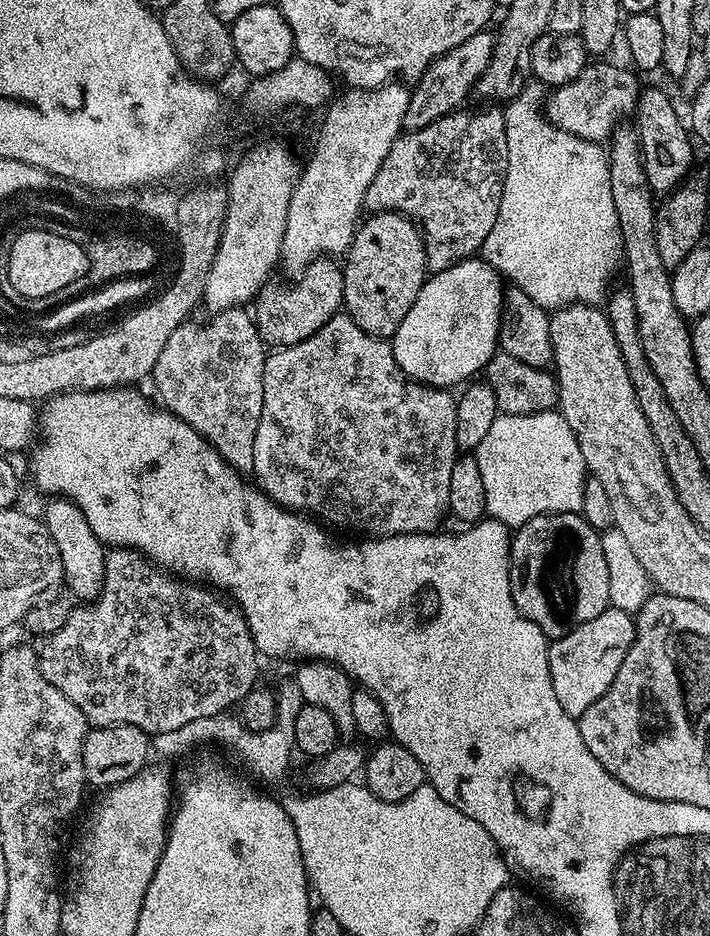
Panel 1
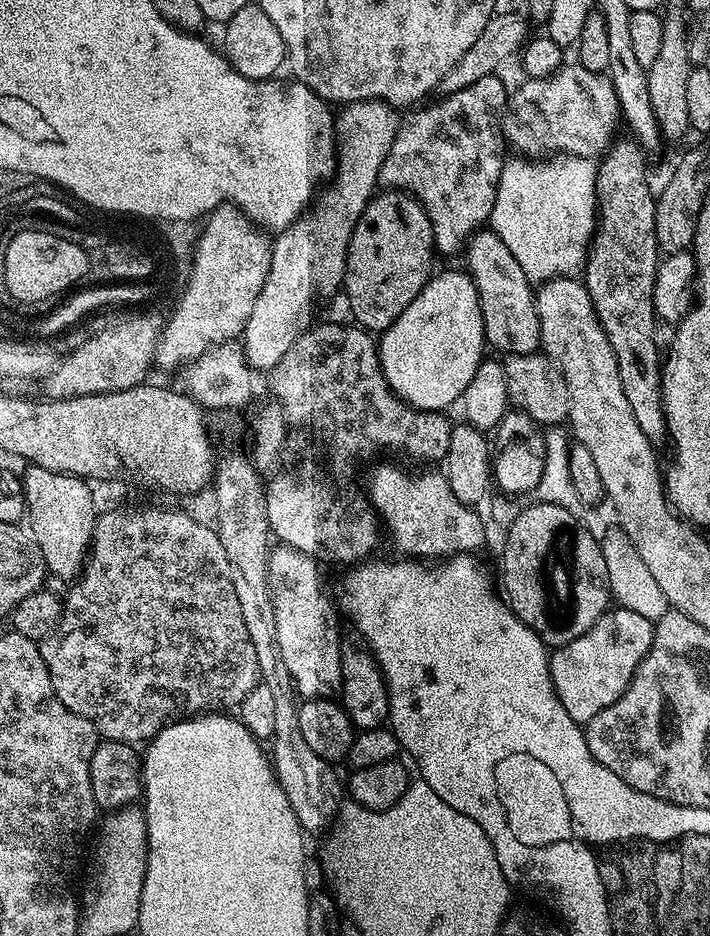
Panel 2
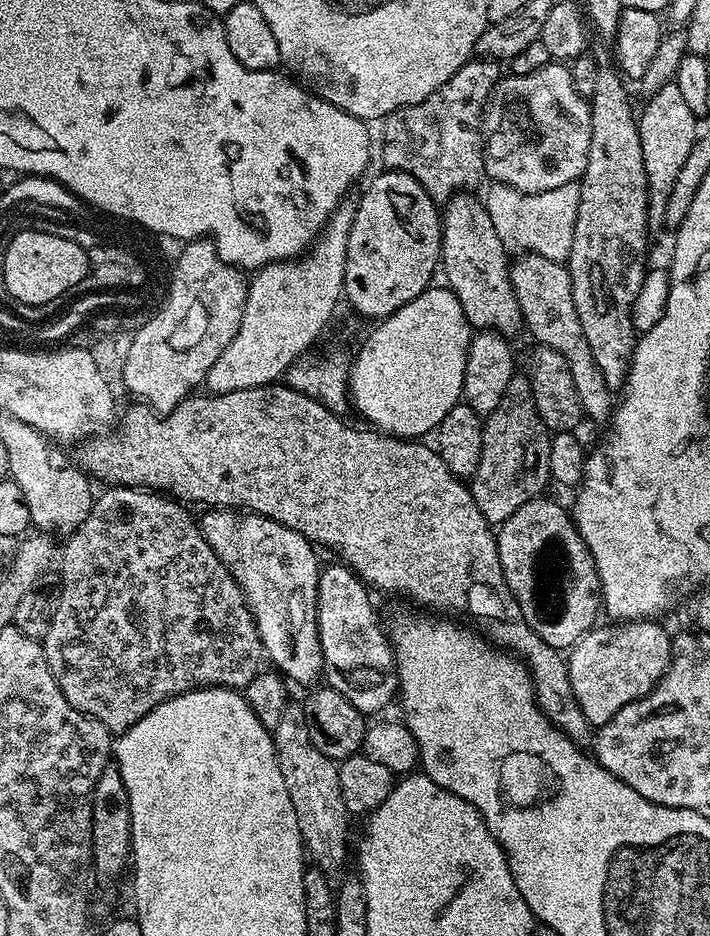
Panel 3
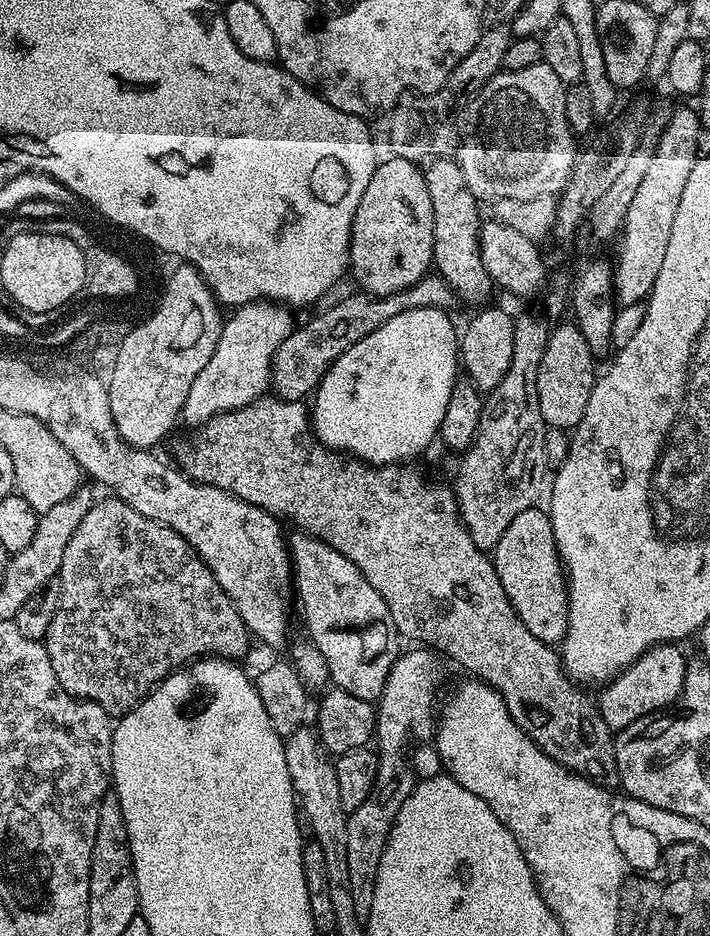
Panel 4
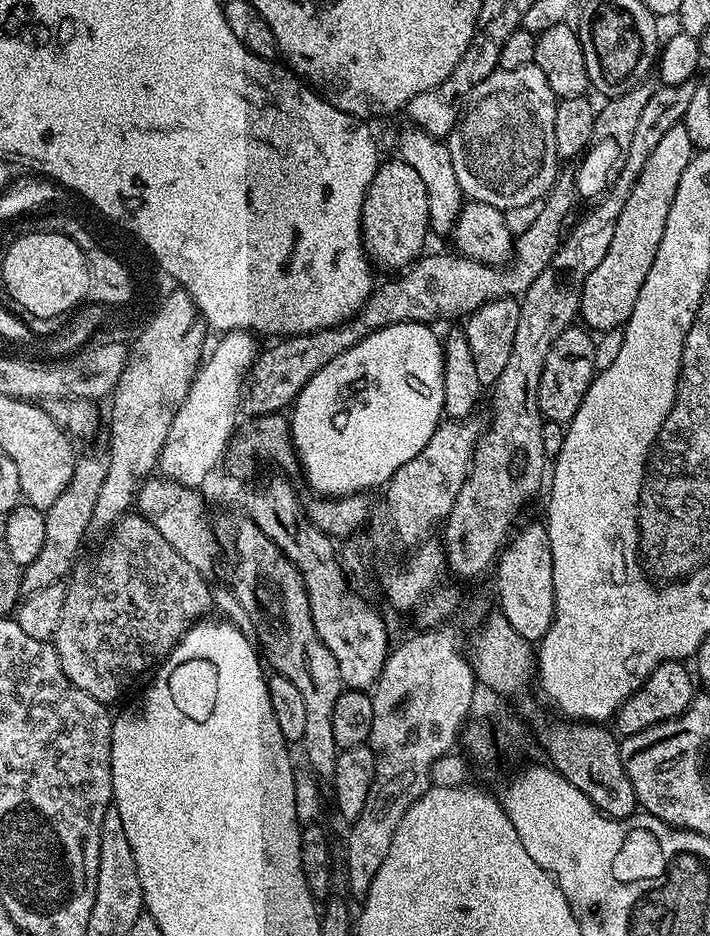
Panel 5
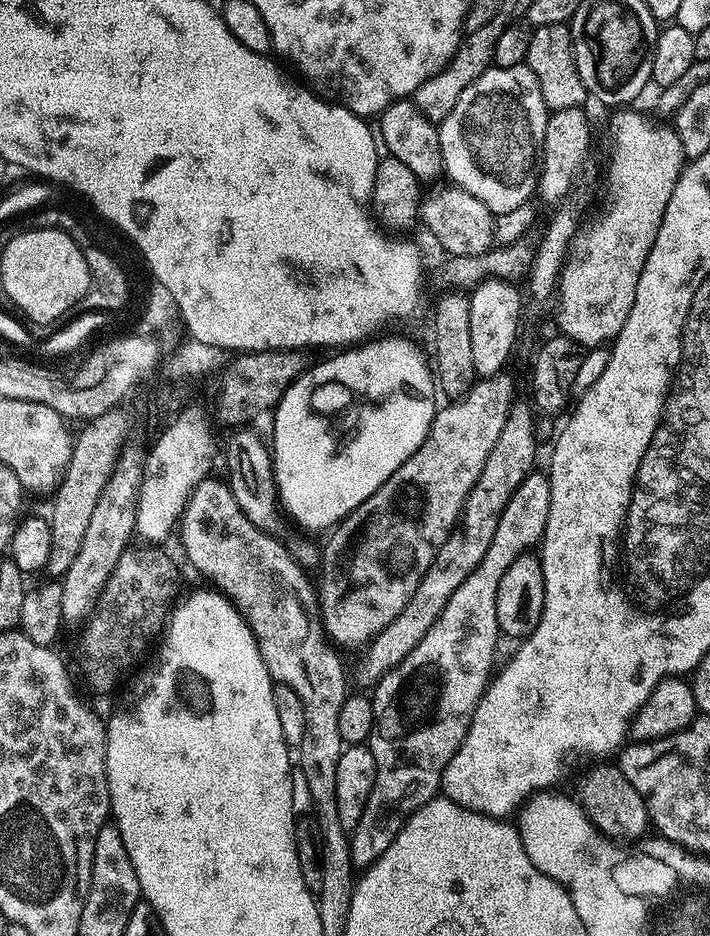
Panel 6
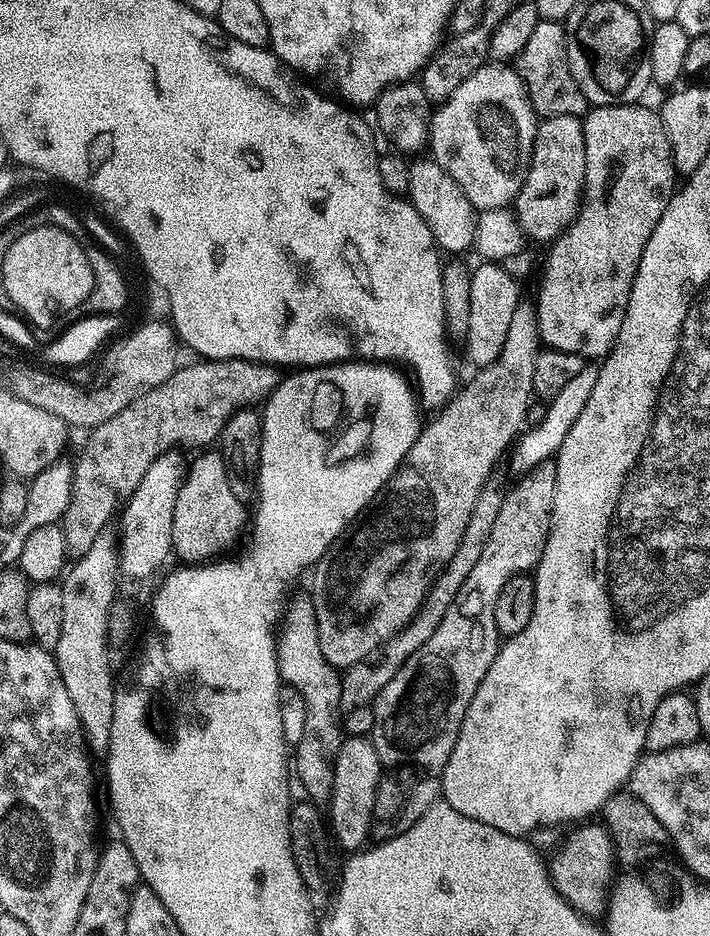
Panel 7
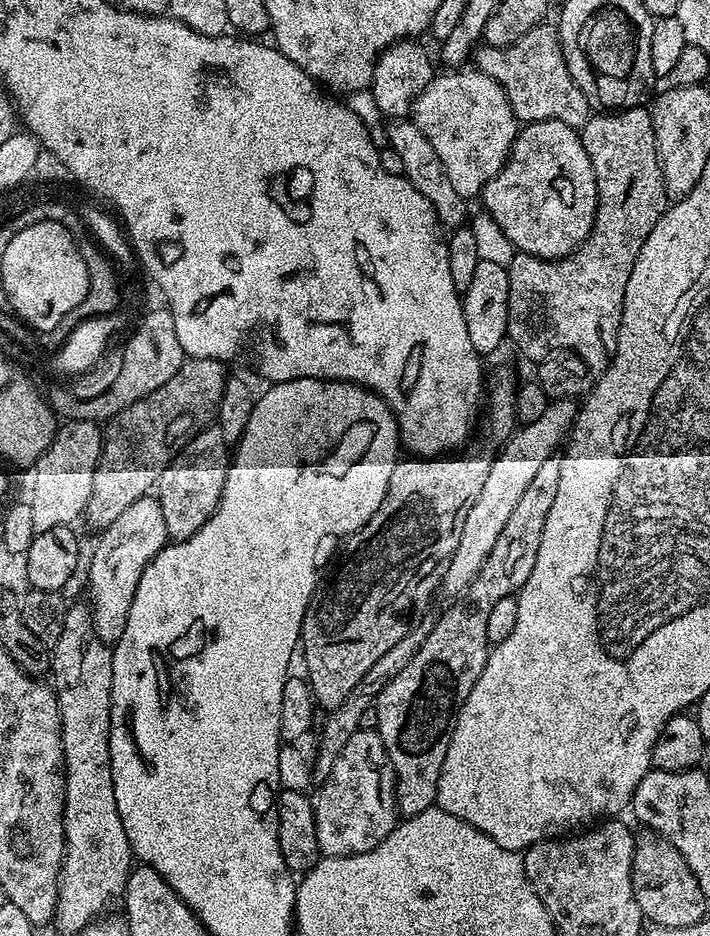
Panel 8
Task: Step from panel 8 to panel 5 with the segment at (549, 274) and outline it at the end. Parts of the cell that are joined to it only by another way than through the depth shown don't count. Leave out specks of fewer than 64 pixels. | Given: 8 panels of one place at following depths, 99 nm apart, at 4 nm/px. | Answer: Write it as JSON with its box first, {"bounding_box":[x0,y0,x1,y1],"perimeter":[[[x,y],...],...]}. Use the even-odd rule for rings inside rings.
{"bounding_box":[579,122,694,333],"perimeter":[[[683,122],[674,125],[662,137],[662,142],[654,146],[634,190],[630,190],[630,198],[626,198],[626,206],[622,206],[622,214],[614,230],[614,242],[610,242],[606,258],[602,258],[602,262],[598,262],[595,270],[585,278],[580,292],[579,319],[593,333],[608,332],[628,323],[638,302],[642,282],[646,282],[646,274],[650,274],[650,266],[654,266],[678,182],[682,182],[682,174],[686,174],[686,166],[690,166],[693,155],[694,146]]]}

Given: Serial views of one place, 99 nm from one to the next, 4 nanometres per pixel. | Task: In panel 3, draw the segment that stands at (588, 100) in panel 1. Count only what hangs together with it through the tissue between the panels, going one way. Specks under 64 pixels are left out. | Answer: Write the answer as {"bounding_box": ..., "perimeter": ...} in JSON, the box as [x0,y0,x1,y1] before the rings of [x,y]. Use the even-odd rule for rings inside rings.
{"bounding_box":[482,62,591,194],"perimeter":[[[549,62],[546,66],[542,66],[538,70],[534,70],[534,74],[522,74],[514,76],[505,75],[494,86],[494,90],[488,95],[488,102],[484,105],[482,113],[482,139],[484,141],[484,176],[489,181],[505,184],[519,192],[526,194],[538,194],[546,190],[554,190],[558,186],[564,186],[579,181],[583,172],[586,170],[587,154],[590,152],[591,140],[591,110],[589,101],[582,94],[578,94],[578,90],[572,81],[571,67],[565,66],[560,62]]]}

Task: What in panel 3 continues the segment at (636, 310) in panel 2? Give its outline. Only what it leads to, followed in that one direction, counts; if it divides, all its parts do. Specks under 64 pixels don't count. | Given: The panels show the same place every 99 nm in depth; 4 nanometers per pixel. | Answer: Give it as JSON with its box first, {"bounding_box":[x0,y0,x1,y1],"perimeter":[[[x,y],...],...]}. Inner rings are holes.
{"bounding_box":[566,41,651,388],"perimeter":[[[593,41],[590,54],[598,66],[594,94],[588,100],[591,110],[590,152],[587,154],[586,170],[578,182],[580,185],[578,212],[575,215],[574,234],[571,236],[566,267],[571,274],[575,310],[578,312],[578,320],[586,336],[587,345],[590,346],[594,360],[602,370],[604,380],[609,387],[614,388],[617,387],[616,384],[625,383],[638,341],[638,333],[633,326],[633,308],[648,269],[646,254],[651,192],[648,189],[645,160],[642,158],[639,123],[635,109],[632,110],[627,83],[615,66],[609,47],[603,41]]]}

